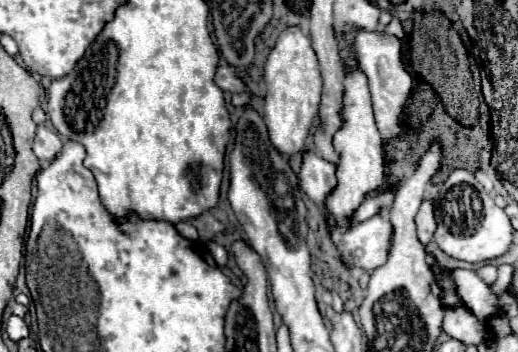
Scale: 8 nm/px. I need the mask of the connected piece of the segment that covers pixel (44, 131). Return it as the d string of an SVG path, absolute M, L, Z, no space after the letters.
M38 126L34 138L34 154L40 160L54 160L60 150L62 150L62 140L58 138L58 134L46 126Z

